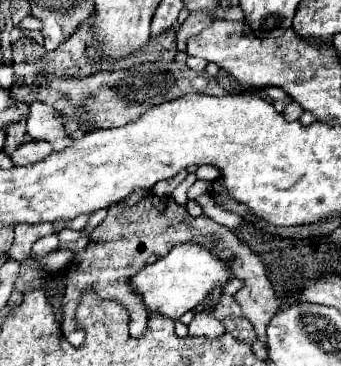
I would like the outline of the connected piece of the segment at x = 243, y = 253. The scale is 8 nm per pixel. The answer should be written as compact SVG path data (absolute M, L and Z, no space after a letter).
M148 195L144 197L138 205L126 207L124 203L116 203L108 209L108 217L90 233L90 243L86 249L78 251L74 255L74 261L70 265L68 273L68 283L64 289L64 299L62 299L62 333L68 341L72 341L74 347L80 347L84 343L84 329L76 323L76 309L80 303L82 295L86 289L94 289L96 295L102 299L120 301L122 305L128 307L129 333L133 338L139 338L144 334L146 321L148 321L148 311L144 311L144 299L128 281L146 265L146 259L150 255L166 255L174 245L178 243L200 243L212 249L218 257L224 257L230 261L232 273L236 279L244 283L244 287L236 293L236 303L242 307L242 313L252 321L258 341L266 345L266 327L268 321L276 315L276 311L282 309L282 303L278 301L264 265L256 253L250 251L248 245L240 243L240 239L224 225L212 221L212 219L194 219L186 213L184 205L176 205L172 199L166 197L156 197Z

